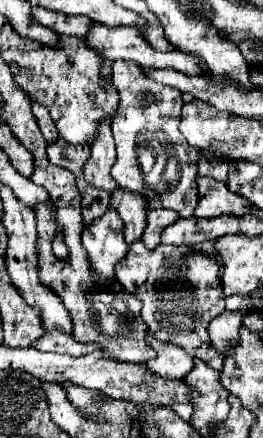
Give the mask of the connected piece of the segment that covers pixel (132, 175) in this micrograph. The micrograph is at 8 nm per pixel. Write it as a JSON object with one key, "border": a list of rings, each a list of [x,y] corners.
{"border":[[[125,61],[113,63],[113,85],[119,93],[119,109],[111,123],[117,145],[117,161],[111,167],[115,183],[147,195],[149,209],[169,207],[181,217],[191,217],[197,203],[195,175],[199,157],[179,131],[181,93],[149,79],[137,63]]]}

